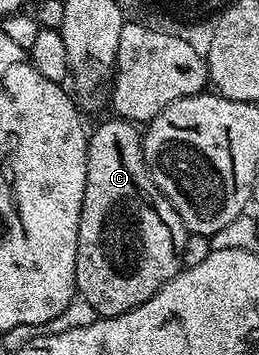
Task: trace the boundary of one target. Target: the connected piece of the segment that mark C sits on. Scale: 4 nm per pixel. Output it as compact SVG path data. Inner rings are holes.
M103 121L87 138L87 170L85 199L81 203L81 219L77 227L77 271L75 288L99 317L116 317L141 307L162 285L169 283L184 268L183 252L188 231L181 215L160 193L147 170L143 154L143 134L133 121Z

